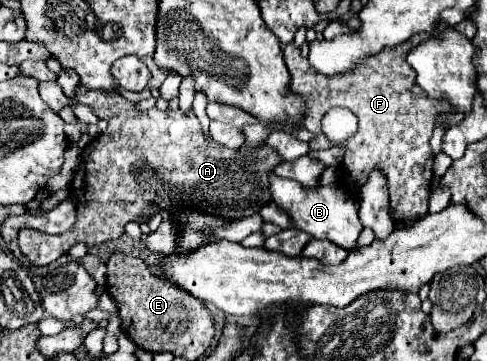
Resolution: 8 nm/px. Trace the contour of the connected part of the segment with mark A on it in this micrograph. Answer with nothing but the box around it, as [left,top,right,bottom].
[18,85,282,265]

